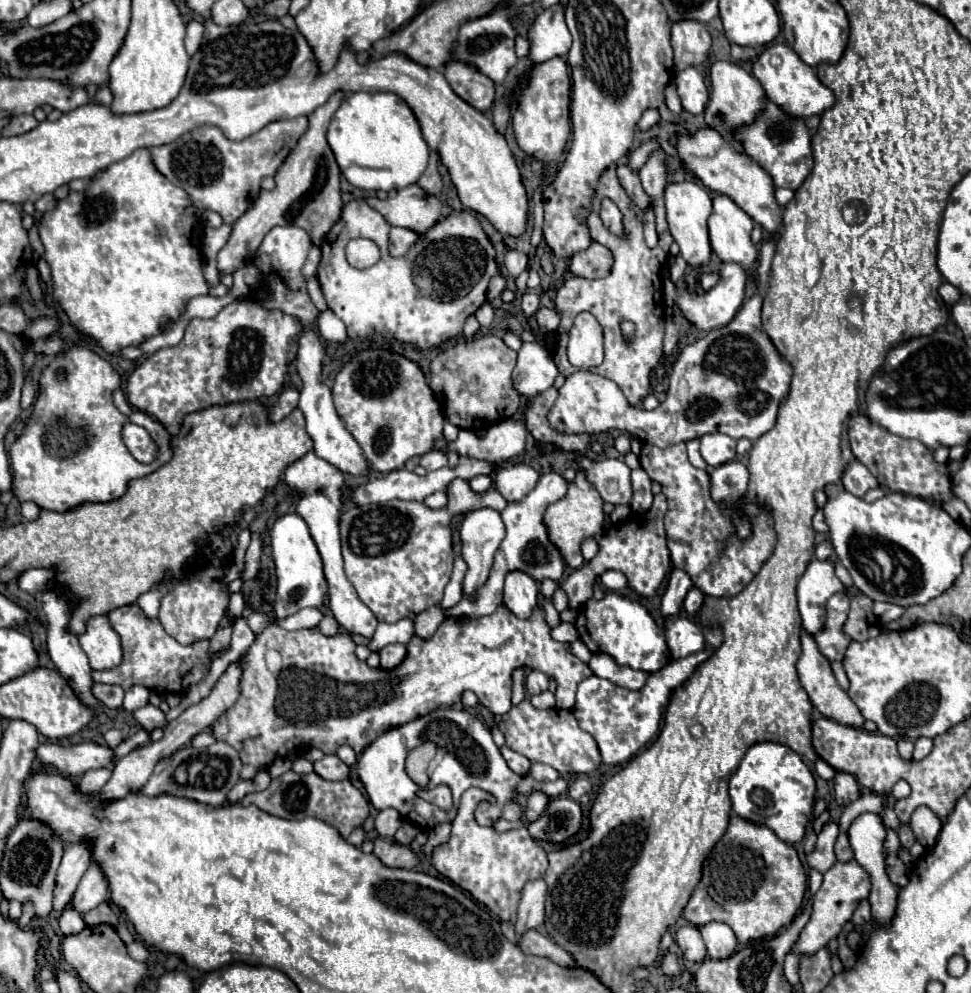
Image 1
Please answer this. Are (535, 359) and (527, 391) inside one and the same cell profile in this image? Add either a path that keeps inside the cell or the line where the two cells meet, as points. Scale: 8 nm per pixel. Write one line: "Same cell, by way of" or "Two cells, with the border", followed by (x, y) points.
Same cell, by way of (535, 374)

